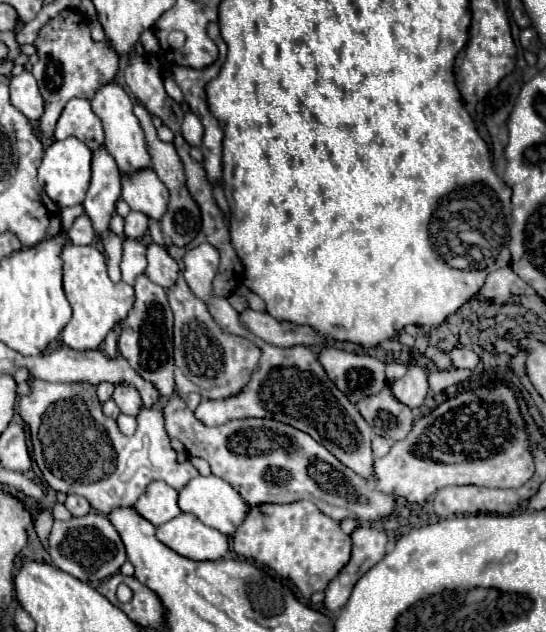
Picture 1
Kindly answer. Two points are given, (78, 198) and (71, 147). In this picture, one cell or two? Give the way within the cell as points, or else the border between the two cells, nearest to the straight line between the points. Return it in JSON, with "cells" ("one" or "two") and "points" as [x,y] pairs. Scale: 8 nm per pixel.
{"cells":"one","points":[[71,173]]}

